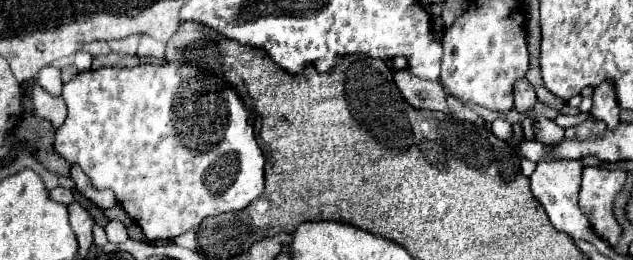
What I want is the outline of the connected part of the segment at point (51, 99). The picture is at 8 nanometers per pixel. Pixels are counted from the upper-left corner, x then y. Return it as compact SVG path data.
M33 82L31 98L33 98L35 116L47 118L55 128L65 120L65 104L63 104L63 100L49 94L47 90L43 90L39 82Z

